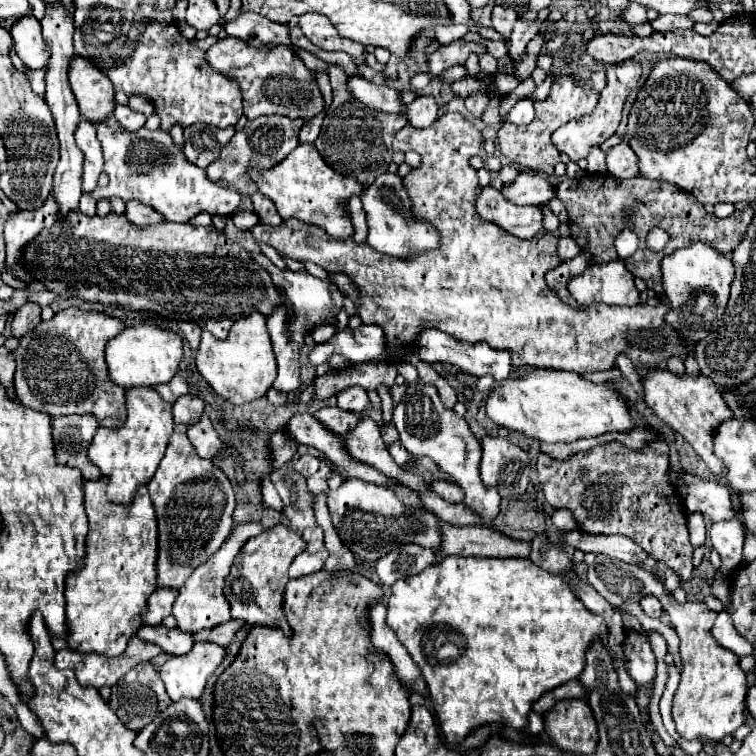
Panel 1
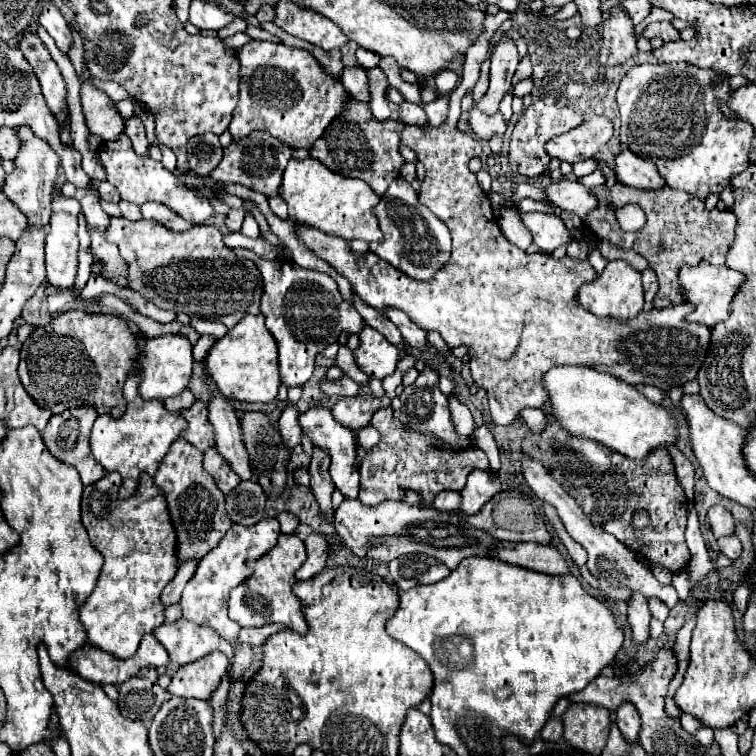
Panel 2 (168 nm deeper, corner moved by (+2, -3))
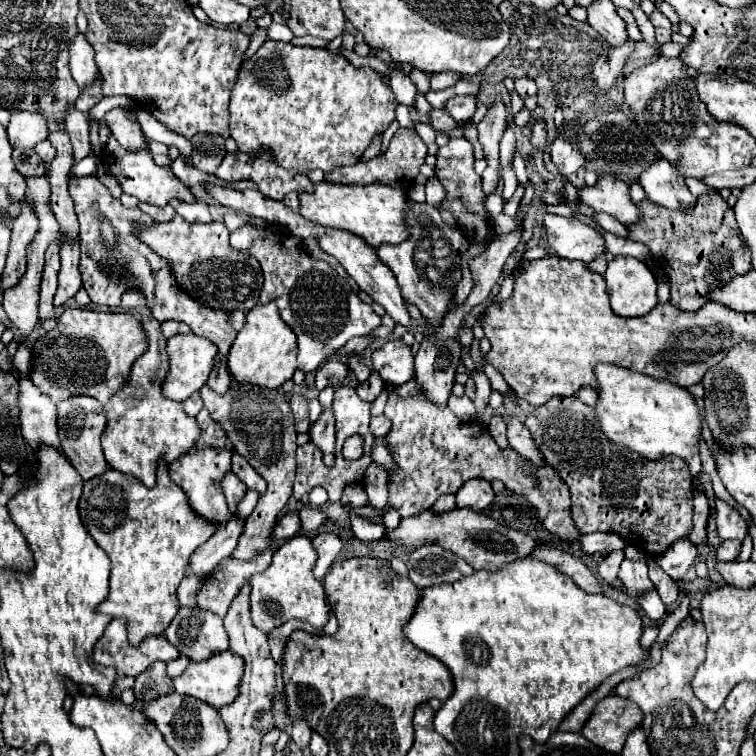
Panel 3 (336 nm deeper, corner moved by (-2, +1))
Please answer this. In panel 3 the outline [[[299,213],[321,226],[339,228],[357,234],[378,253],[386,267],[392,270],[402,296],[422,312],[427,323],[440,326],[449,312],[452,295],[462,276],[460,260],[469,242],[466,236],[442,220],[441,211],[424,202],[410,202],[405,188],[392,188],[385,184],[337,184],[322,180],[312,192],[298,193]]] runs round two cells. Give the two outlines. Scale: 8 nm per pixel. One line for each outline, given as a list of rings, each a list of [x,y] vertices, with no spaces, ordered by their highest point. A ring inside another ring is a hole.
[[[322,180],[315,184],[312,192],[298,193],[299,213],[321,226],[339,228],[357,234],[374,249],[381,244],[401,244],[409,233],[404,227],[408,213],[409,198],[405,188],[392,188],[385,184],[337,184]]]
[[[411,202],[405,213],[404,227],[409,236],[401,244],[381,244],[376,252],[392,270],[402,296],[422,312],[427,323],[440,326],[449,312],[452,295],[462,276],[460,260],[469,242],[466,236],[442,220],[441,211],[424,202]]]

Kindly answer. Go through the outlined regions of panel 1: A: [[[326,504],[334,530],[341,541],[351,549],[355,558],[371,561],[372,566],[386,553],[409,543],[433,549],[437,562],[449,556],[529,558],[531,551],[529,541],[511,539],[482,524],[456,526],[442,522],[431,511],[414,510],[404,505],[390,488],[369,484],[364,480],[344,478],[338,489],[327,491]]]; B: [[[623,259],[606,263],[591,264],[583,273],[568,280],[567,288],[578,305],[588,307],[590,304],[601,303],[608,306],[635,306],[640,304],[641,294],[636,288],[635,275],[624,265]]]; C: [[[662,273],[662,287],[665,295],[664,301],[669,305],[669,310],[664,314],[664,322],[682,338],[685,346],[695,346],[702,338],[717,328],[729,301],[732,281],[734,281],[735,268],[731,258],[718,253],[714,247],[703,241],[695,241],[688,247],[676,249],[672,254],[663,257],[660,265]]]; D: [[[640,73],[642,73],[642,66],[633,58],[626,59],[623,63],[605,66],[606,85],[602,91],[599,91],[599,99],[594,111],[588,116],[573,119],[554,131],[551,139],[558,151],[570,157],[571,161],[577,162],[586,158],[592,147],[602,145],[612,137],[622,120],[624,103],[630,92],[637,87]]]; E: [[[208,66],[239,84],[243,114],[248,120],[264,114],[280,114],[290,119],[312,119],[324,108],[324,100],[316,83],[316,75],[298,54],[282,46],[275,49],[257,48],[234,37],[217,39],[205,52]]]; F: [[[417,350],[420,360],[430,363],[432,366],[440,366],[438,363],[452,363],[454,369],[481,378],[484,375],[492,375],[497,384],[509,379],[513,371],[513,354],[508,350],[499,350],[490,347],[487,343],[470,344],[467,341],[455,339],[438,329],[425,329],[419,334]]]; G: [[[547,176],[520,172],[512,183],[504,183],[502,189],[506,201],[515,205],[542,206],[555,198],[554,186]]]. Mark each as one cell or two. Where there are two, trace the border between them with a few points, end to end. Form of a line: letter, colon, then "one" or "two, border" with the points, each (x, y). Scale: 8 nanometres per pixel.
A: two, border (439, 520), (440, 544), (434, 550)
B: one
C: one
D: one
E: one
F: one
G: one

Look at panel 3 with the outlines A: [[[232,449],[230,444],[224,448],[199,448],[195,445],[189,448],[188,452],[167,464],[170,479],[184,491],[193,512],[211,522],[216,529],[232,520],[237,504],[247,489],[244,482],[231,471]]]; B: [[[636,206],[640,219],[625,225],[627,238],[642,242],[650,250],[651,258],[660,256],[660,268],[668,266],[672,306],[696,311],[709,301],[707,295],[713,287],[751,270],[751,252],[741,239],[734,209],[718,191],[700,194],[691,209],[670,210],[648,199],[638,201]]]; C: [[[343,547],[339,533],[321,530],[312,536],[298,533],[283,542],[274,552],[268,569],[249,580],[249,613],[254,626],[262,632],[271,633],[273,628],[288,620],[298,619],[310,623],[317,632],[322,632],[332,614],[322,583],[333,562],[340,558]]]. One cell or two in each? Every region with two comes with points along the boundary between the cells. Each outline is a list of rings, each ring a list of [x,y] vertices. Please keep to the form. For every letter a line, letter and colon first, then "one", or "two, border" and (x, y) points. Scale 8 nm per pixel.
A: two, border (231, 471), (228, 471), (221, 478), (220, 487), (227, 508), (232, 514)
B: one
C: two, border (311, 536), (310, 539), (316, 553), (312, 573), (321, 583)

